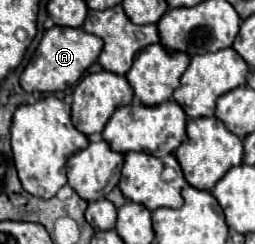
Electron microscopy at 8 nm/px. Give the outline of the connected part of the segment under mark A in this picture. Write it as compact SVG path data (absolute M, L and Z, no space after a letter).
M53 26L45 32L41 38L31 62L21 74L21 88L25 92L59 92L67 90L69 86L75 86L83 72L97 60L99 52L103 48L103 40L85 32L83 28L63 28Z

